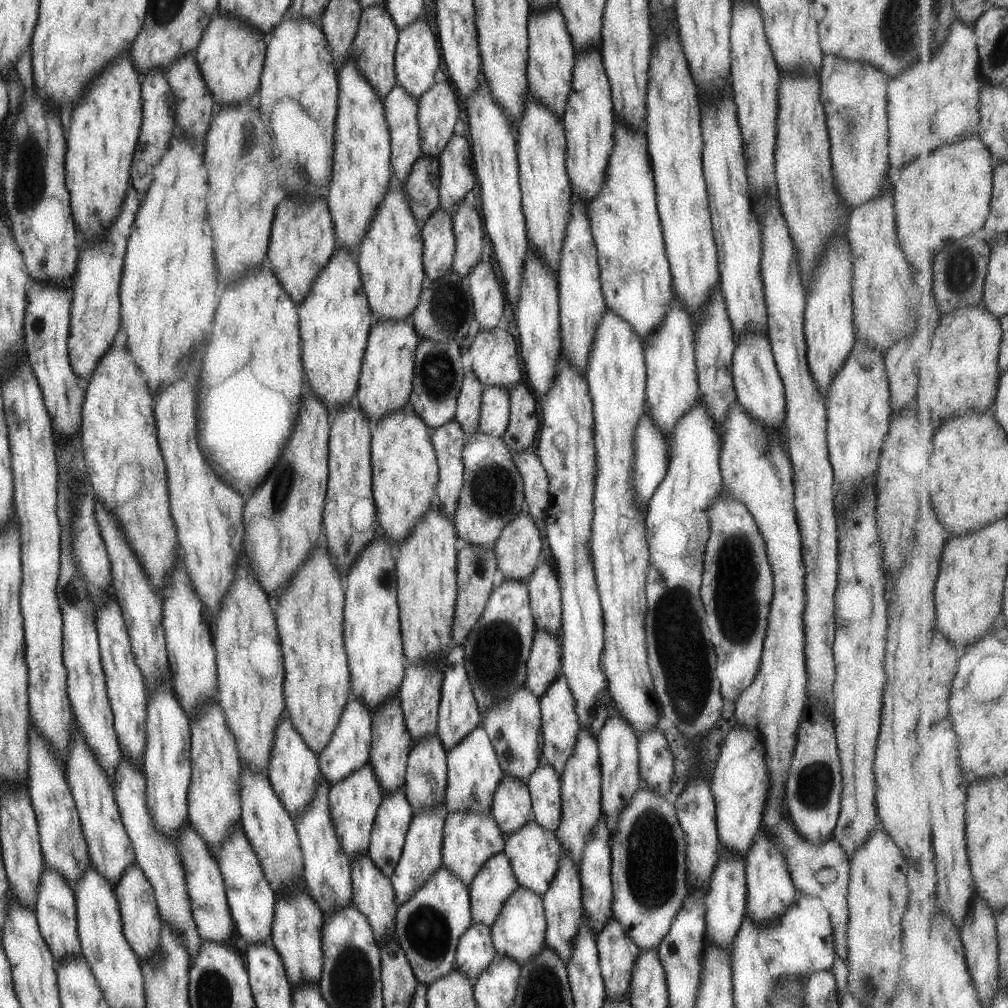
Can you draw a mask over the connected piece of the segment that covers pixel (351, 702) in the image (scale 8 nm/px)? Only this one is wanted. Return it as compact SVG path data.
M350 696L343 707L343 712L341 712L341 716L339 716L339 722L337 722L337 726L333 734L331 734L327 746L316 756L318 758L320 774L330 785L341 782L341 780L347 778L351 772L359 770L363 764L369 762L371 721L371 711L367 710L367 706L361 704L357 698Z

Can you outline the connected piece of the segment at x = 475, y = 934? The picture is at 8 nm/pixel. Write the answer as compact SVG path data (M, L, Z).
M471 923L457 941L454 969L472 982L487 968L495 955L489 928Z

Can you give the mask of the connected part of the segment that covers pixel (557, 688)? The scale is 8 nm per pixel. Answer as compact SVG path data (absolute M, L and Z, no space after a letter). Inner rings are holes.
M563 673L559 678L549 685L549 688L538 698L541 719L541 762L549 764L555 768L557 774L563 772L565 761L573 754L573 746L575 746L575 738L579 730L577 715L575 714L575 700L571 696L571 691L567 686L567 680Z

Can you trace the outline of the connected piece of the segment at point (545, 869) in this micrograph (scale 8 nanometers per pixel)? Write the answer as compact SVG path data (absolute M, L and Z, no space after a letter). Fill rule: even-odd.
M529 820L517 832L504 836L504 842L505 848L503 848L502 853L509 860L518 885L535 892L537 896L542 896L544 892L547 892L547 888L555 876L557 864L559 864L559 852L561 850L555 833L545 830L535 821Z

